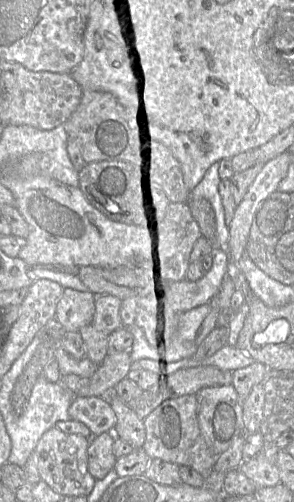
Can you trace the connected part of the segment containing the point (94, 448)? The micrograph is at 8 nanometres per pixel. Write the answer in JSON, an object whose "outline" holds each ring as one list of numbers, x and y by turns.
{"outline":[[113,431,104,432,90,439,87,447,88,472,95,480,104,478,114,469,117,458,113,454]]}

